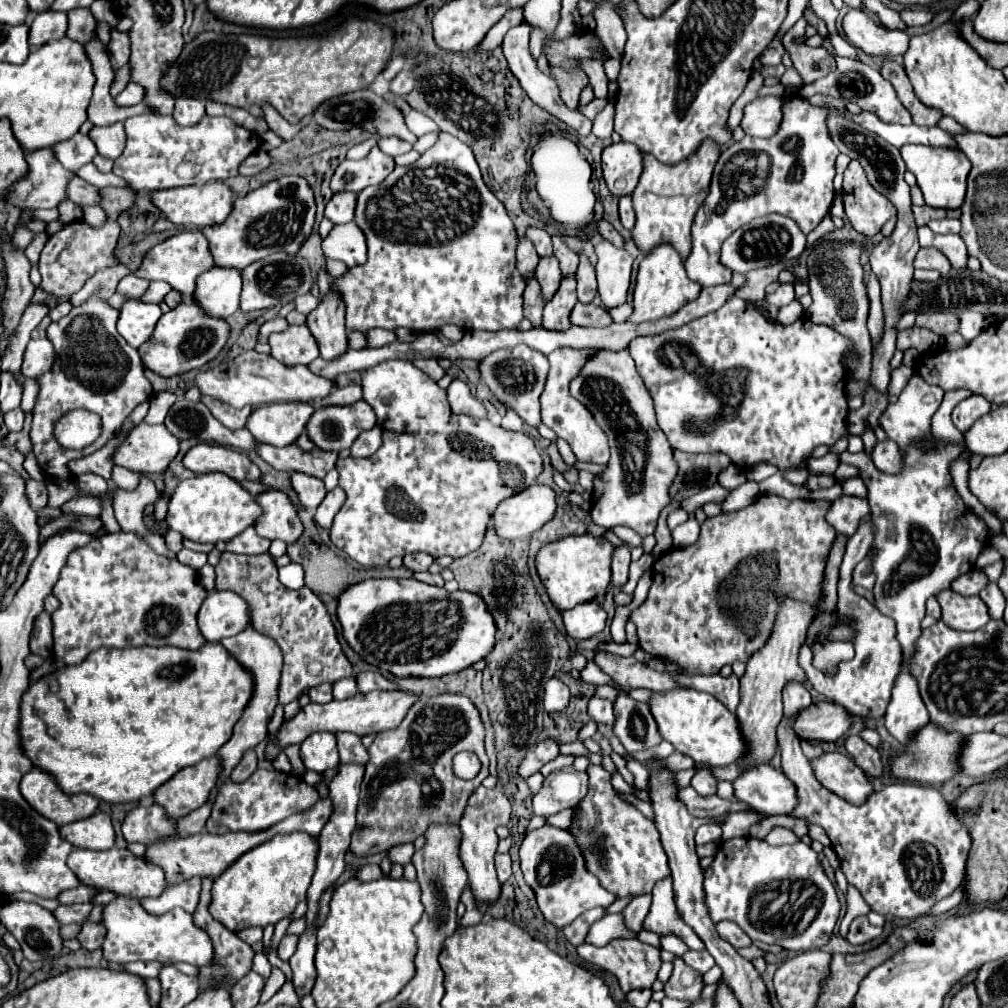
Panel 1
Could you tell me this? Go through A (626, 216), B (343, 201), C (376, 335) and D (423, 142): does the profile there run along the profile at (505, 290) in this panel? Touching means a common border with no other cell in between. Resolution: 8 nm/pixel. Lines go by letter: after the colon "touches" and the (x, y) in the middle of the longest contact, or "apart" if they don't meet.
A: apart
B: touches (355, 206)
C: touches (379, 327)
D: touches (433, 144)

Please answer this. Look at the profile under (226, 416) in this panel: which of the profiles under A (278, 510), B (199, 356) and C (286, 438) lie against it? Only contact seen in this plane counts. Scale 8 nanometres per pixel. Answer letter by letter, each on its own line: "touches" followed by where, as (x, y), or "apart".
A: apart
B: apart
C: touches (247, 418)

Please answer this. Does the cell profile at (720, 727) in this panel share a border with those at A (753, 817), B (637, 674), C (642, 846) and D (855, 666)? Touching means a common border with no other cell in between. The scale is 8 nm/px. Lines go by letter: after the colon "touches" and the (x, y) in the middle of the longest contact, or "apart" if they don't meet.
A: apart
B: touches (665, 691)
C: apart
D: apart

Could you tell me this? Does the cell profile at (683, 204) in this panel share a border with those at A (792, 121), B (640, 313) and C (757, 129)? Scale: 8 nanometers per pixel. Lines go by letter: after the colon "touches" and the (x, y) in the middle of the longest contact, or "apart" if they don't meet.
A: touches (701, 204)
B: touches (670, 246)
C: apart

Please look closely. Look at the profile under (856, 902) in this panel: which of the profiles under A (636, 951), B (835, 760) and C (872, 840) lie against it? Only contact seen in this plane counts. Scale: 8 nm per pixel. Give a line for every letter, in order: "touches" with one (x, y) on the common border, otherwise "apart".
A: apart
B: apart
C: touches (861, 895)

